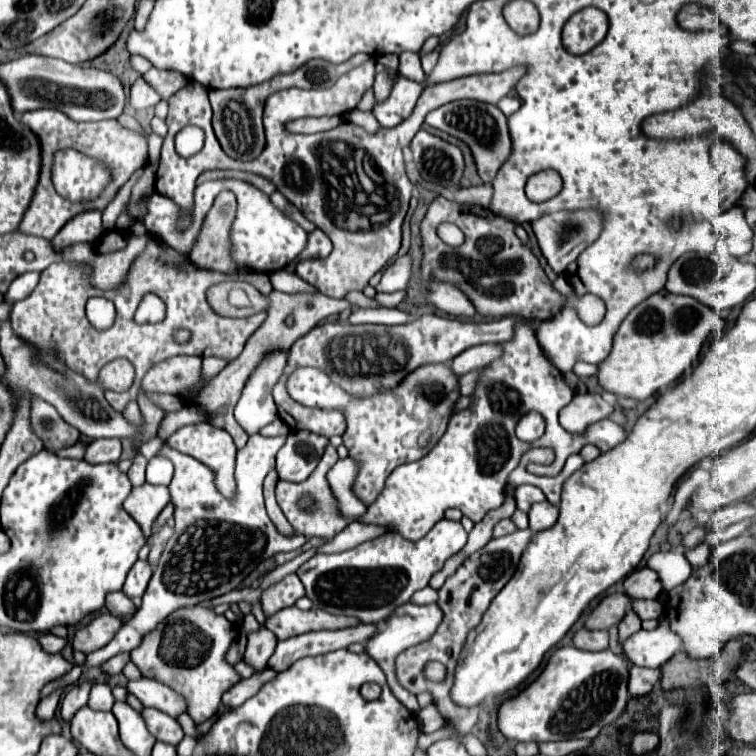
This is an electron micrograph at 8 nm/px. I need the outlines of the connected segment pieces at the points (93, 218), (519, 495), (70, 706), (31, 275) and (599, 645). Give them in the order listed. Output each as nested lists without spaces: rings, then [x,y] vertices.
[[[86,210],[78,214],[74,220],[68,220],[64,228],[54,236],[52,248],[56,252],[62,252],[78,242],[92,242],[100,236],[102,230],[102,210]]]
[[[526,484],[526,486],[516,488],[514,498],[516,498],[516,508],[522,510],[522,512],[528,512],[534,502],[542,502],[546,496],[544,496],[544,492],[540,488]]]
[[[82,682],[76,684],[74,688],[70,688],[64,698],[62,698],[62,706],[60,706],[60,718],[70,722],[70,718],[88,702],[88,692],[92,688],[92,682]]]
[[[28,272],[28,274],[18,276],[18,278],[10,284],[8,292],[4,294],[4,302],[14,304],[14,302],[18,302],[18,300],[24,300],[24,298],[32,292],[32,288],[38,284],[38,278],[40,278],[40,274],[36,274],[36,272]]]
[[[582,628],[582,630],[578,630],[578,632],[574,634],[572,644],[574,644],[576,648],[580,648],[580,650],[586,650],[586,652],[606,650],[606,648],[608,648],[608,632]]]

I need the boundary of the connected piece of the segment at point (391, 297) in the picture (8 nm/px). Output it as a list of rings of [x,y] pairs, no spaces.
[[[396,292],[396,294],[376,294],[372,300],[376,300],[382,306],[398,306],[404,300],[404,292]]]

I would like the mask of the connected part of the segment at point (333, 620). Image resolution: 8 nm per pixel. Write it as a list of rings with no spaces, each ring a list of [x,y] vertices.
[[[296,606],[284,608],[270,616],[264,626],[276,634],[278,640],[286,640],[310,630],[338,630],[360,624],[360,620],[354,620],[354,616],[334,616],[328,612],[322,612],[318,608],[312,608],[308,612],[298,610]]]

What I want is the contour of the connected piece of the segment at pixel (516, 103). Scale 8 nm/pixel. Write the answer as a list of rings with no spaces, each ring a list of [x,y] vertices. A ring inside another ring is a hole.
[[[506,96],[506,98],[500,100],[498,108],[500,108],[506,116],[512,116],[512,114],[520,108],[520,100],[518,100],[518,98],[512,98],[512,96]]]

